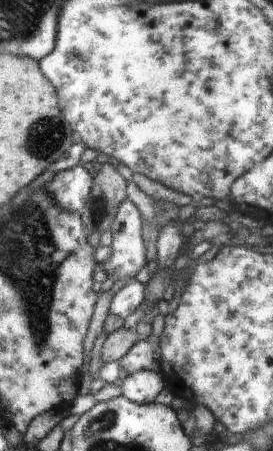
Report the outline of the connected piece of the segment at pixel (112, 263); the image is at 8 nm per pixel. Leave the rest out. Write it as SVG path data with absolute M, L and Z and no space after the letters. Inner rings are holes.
M126 199L117 208L112 223L112 256L103 263L108 276L130 282L136 279L138 272L149 265L152 257L146 254L142 236L142 219L136 205Z

